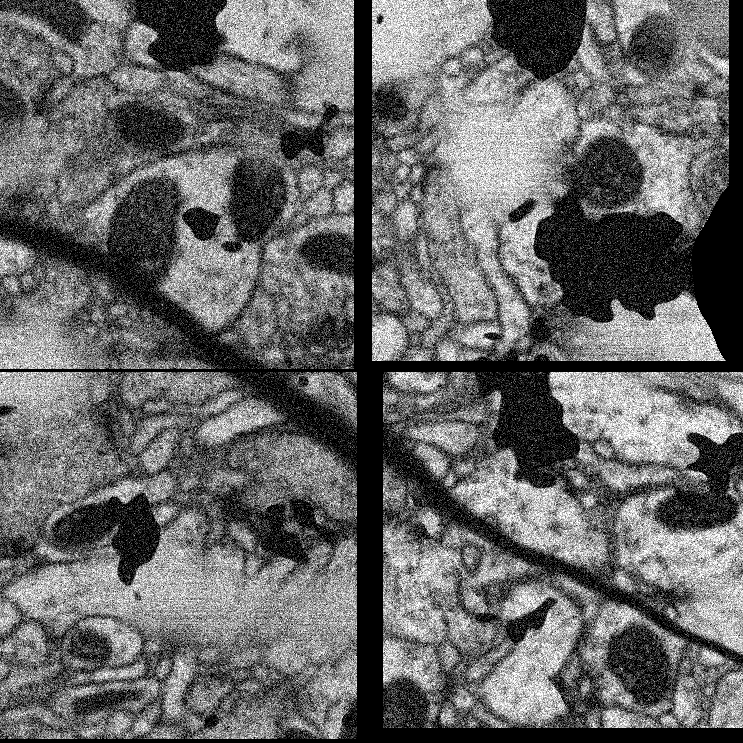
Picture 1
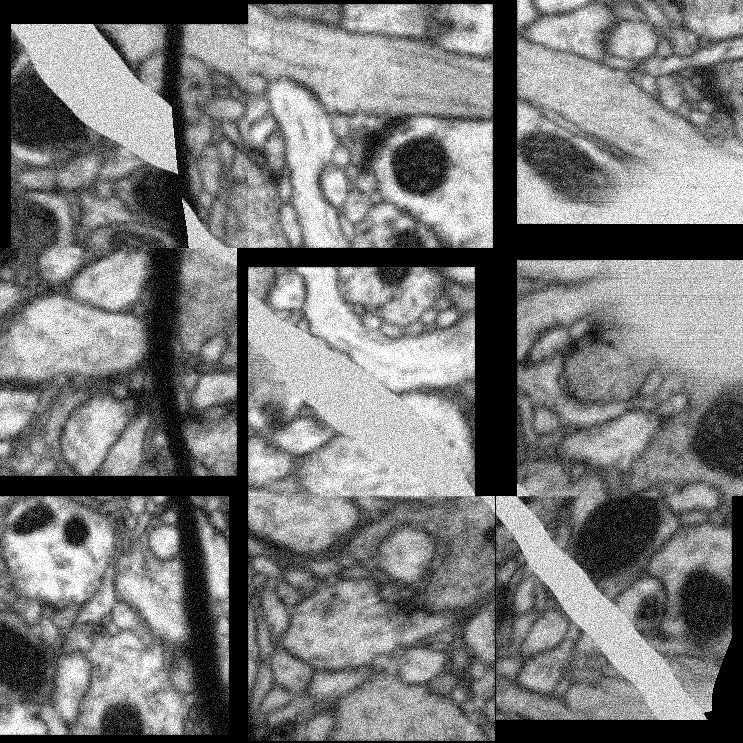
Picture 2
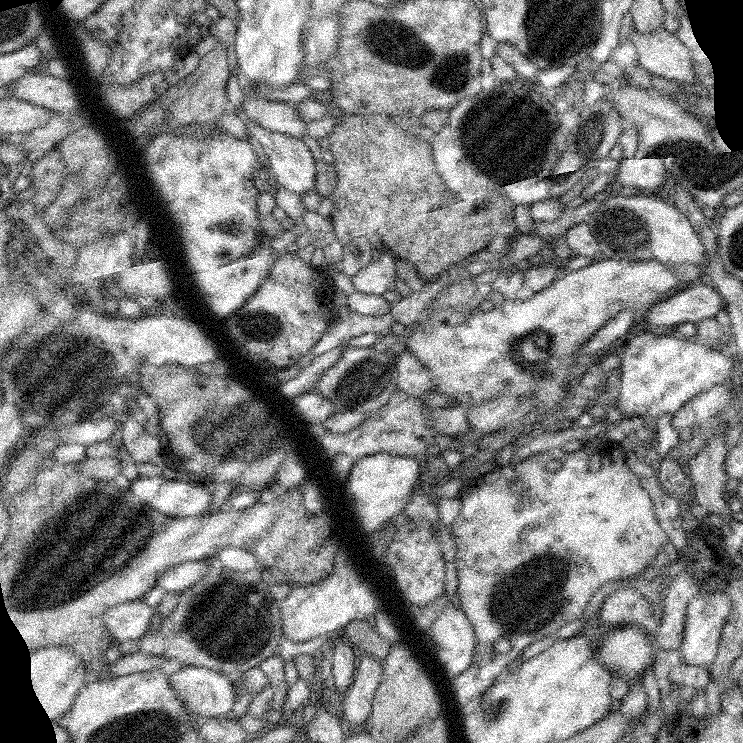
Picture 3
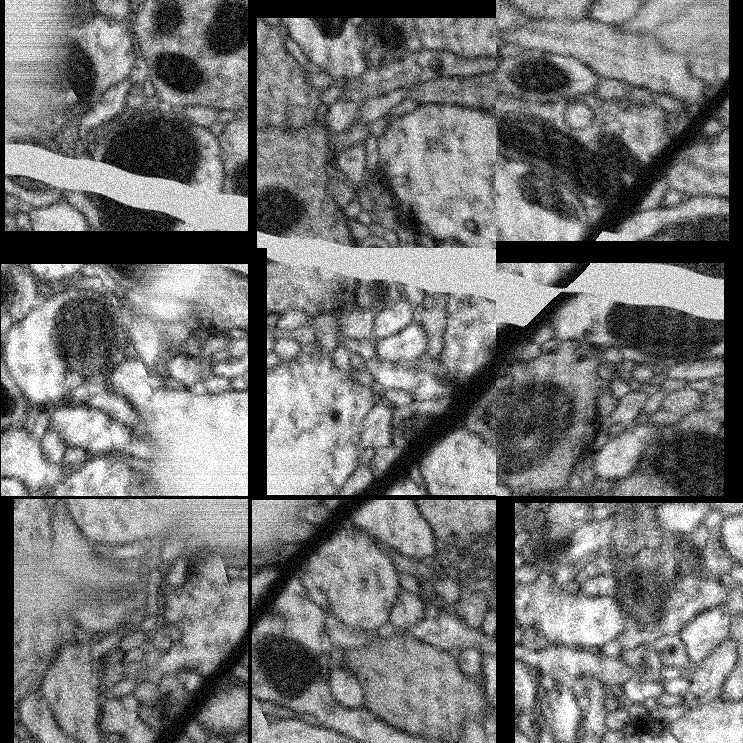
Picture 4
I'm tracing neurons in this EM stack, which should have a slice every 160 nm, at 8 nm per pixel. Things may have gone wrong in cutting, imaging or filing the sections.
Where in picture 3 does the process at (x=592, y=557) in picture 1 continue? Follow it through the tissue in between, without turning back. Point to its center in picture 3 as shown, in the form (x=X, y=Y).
(x=530, y=561)

